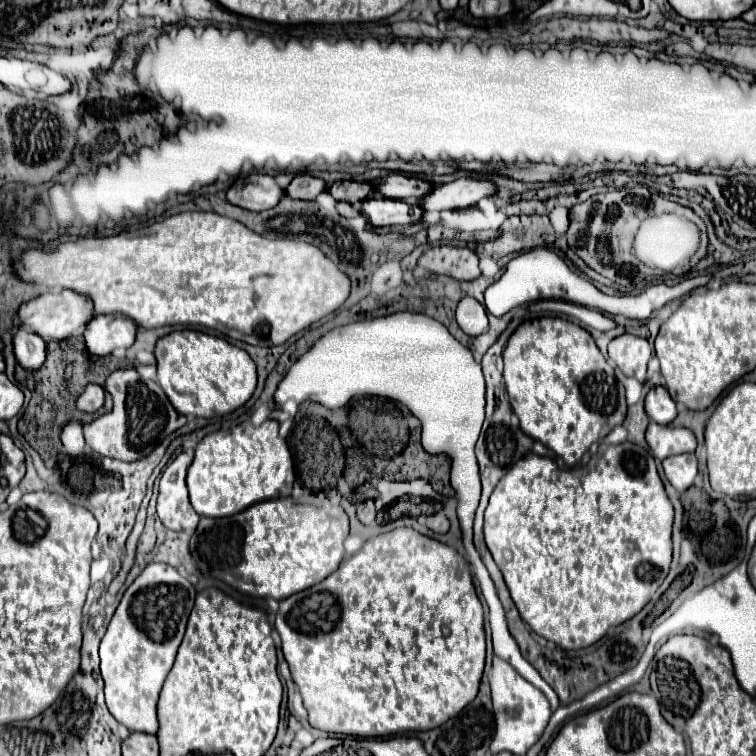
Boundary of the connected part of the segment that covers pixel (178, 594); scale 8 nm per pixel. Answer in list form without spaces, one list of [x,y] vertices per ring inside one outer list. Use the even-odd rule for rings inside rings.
[[[150,563],[122,595],[122,601],[120,601],[120,605],[108,625],[108,631],[100,643],[100,671],[102,671],[102,679],[106,683],[106,687],[104,687],[106,705],[112,713],[112,717],[118,723],[122,723],[124,727],[128,727],[130,731],[152,733],[152,735],[156,735],[156,731],[158,731],[158,715],[156,715],[158,695],[160,695],[166,675],[170,673],[170,669],[174,665],[176,651],[184,637],[188,615],[194,607],[194,599],[196,599],[194,585],[186,577],[182,577],[174,567],[170,567],[166,563]]]

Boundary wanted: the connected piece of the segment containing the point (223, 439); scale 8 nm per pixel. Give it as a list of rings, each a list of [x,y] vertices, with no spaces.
[[[266,419],[254,427],[244,421],[244,429],[228,429],[206,435],[188,469],[188,491],[194,511],[202,517],[228,517],[248,509],[252,503],[288,497],[294,485],[294,461],[286,441],[278,435],[278,421]]]

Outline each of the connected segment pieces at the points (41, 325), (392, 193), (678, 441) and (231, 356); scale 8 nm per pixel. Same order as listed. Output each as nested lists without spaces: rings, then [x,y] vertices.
[[[64,289],[58,293],[42,293],[22,303],[18,309],[18,323],[30,327],[36,335],[44,337],[44,341],[50,341],[50,339],[66,339],[72,335],[80,335],[92,315],[94,315],[92,301],[88,297]]]
[[[390,173],[386,179],[378,179],[374,183],[374,191],[388,199],[402,199],[406,203],[422,199],[432,189],[428,181],[422,181],[418,177],[406,177],[400,173]]]
[[[650,421],[646,431],[646,441],[652,449],[652,455],[658,459],[666,459],[670,455],[692,453],[696,449],[696,437],[686,427],[670,427],[658,425]]]
[[[172,331],[158,339],[156,349],[158,383],[168,395],[174,409],[182,415],[218,417],[242,407],[256,389],[256,365],[250,355],[230,345],[226,339],[200,331]]]

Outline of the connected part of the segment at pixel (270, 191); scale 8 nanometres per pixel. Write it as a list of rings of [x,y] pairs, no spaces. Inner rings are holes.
[[[250,173],[246,177],[238,177],[232,187],[226,189],[226,201],[248,211],[272,209],[282,195],[284,189],[276,185],[274,177],[264,173]]]

